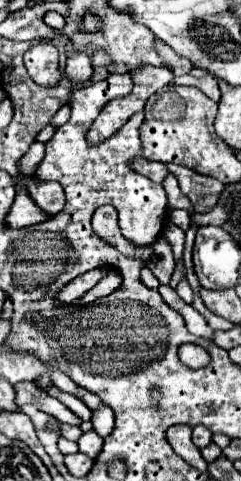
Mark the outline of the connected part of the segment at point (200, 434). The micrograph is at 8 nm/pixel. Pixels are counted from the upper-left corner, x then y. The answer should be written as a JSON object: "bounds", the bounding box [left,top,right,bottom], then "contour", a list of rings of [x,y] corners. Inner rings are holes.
{"bounds":[193,427,211,449],"contour":[[[195,427],[193,429],[193,439],[195,439],[195,445],[199,447],[199,449],[203,449],[203,447],[207,447],[209,443],[211,443],[211,431],[207,429],[207,427]]]}

